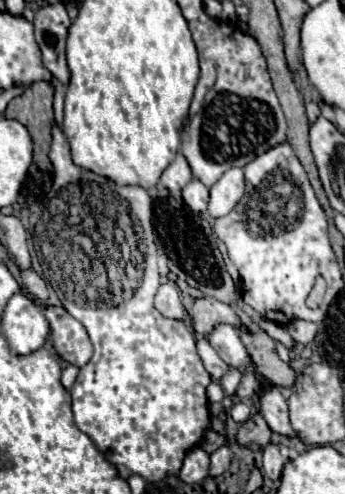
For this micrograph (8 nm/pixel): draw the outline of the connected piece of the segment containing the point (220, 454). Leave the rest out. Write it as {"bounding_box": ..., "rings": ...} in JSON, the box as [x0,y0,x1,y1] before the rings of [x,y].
{"bounding_box":[210,447,230,477],"rings":[[[220,447],[210,455],[210,477],[222,475],[230,467],[230,447]]]}

